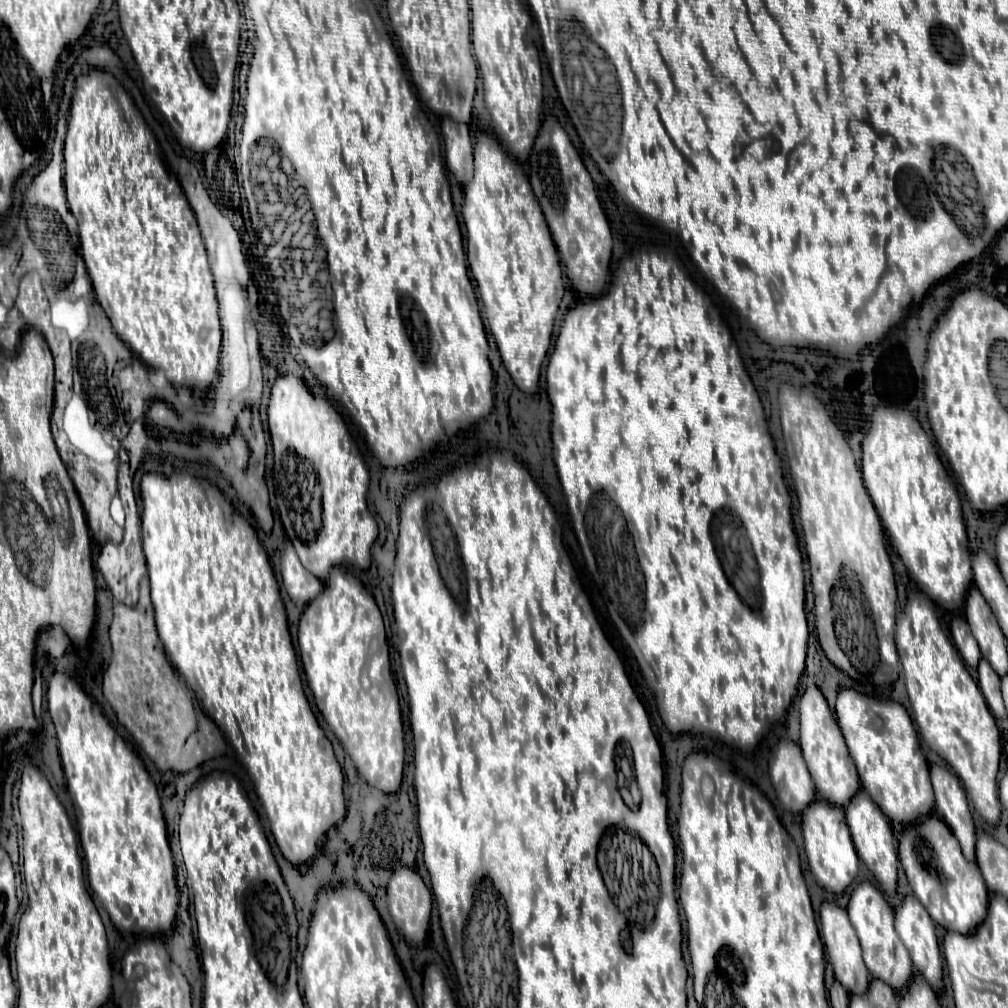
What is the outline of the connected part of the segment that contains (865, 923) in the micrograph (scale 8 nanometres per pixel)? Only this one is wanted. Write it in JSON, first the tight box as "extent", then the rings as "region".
{"extent":[846,882,914,992],"region":[[[862,882],[852,892],[846,910],[850,916],[852,928],[856,930],[858,938],[860,938],[862,958],[866,962],[868,972],[874,978],[886,982],[894,992],[902,992],[910,984],[914,970],[912,970],[912,960],[908,958],[908,950],[894,930],[894,910],[884,900],[884,894],[880,894],[880,890],[876,890],[874,884]]]}

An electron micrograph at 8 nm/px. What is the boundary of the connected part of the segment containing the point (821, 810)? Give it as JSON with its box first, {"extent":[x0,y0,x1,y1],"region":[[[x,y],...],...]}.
{"extent":[802,800,860,894],"region":[[[820,800],[812,802],[812,806],[808,806],[808,810],[804,810],[802,814],[802,834],[804,834],[806,860],[818,886],[822,886],[826,892],[842,894],[856,878],[858,862],[860,862],[856,858],[856,850],[848,834],[844,810],[836,806],[828,806],[828,802],[820,802]]]}

